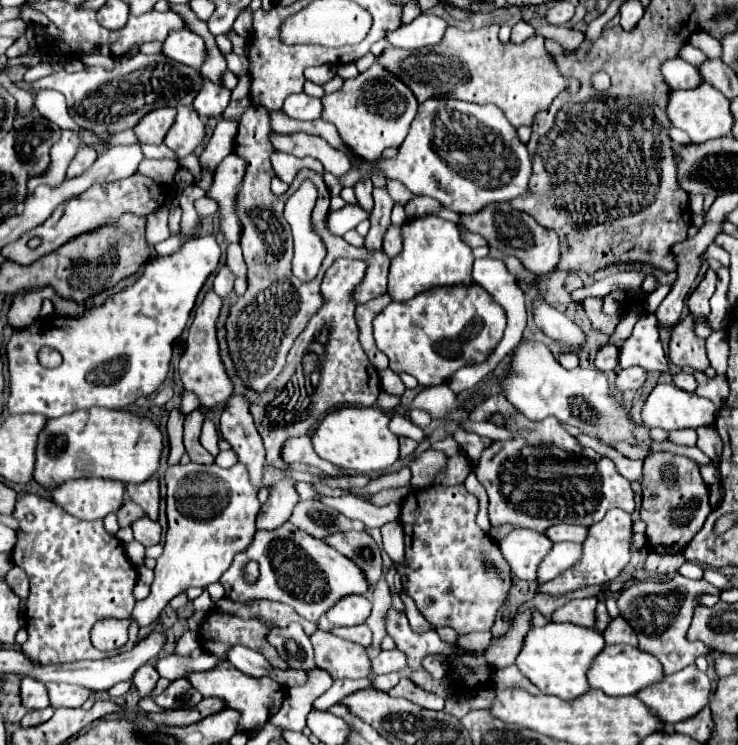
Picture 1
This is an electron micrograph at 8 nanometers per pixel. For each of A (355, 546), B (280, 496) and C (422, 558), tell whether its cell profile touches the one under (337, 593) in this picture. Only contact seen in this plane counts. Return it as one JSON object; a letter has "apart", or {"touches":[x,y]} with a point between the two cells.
{"A":{"touches":[350,559]},"B":{"touches":[273,529]},"C":"apart"}

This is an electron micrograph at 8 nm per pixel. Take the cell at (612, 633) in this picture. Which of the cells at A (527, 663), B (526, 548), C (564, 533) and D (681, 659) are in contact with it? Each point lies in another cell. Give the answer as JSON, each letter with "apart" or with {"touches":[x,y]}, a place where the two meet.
{"A":{"touches":[603,638]},"B":"apart","C":"apart","D":{"touches":[631,628]}}

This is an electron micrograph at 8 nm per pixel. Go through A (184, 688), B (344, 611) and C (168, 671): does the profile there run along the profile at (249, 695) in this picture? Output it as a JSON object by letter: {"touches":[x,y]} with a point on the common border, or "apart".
{"A":{"touches":[194,687]},"B":"apart","C":{"touches":[204,670]}}

